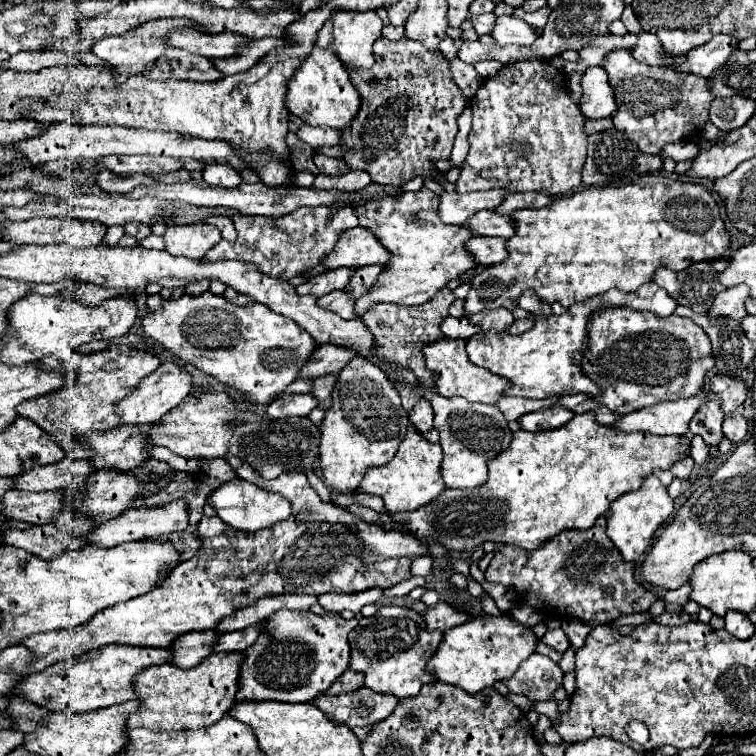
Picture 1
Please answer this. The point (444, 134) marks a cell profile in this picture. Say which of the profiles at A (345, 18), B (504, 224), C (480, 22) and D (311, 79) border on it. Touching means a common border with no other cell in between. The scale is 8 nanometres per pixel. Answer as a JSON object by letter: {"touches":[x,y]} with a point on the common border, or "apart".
{"A":{"touches":[372,55]},"B":"apart","C":"apart","D":{"touches":[358,95]}}

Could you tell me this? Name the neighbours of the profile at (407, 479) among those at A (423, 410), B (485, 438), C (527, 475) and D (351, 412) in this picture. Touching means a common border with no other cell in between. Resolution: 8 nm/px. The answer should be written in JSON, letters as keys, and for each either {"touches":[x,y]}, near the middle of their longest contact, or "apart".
{"A":{"touches":[416,429]},"B":{"touches":[440,465]},"C":{"touches":[420,506]},"D":{"touches":[387,461]}}

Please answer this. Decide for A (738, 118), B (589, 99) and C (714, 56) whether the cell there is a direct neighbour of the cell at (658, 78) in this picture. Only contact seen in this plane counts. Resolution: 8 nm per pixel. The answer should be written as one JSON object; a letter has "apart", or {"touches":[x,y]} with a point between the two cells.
{"A":{"touches":[708,110]},"B":{"touches":[612,88]},"C":{"touches":[689,73]}}

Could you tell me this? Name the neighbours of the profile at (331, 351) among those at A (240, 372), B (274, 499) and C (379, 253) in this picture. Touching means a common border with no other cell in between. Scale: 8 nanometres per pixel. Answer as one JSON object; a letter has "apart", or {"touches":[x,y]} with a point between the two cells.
{"A":{"touches":[307,361]},"B":"apart","C":"apart"}

